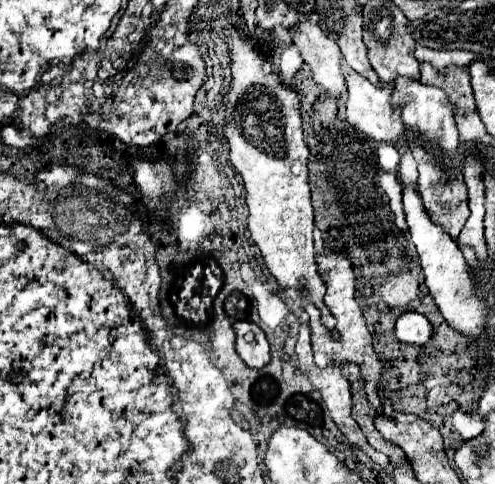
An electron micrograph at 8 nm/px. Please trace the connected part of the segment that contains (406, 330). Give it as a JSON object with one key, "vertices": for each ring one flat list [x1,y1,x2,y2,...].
{"vertices":[[406,312,396,320,396,338,406,344,428,344,434,328,430,320,418,312]]}

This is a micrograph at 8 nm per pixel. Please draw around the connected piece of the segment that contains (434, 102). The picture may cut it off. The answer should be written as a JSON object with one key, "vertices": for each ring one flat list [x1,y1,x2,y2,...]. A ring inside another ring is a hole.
{"vertices":[[398,78,392,102,394,102,394,106,398,106,402,110,402,122,408,130,418,134,422,140,438,144,438,148,444,152,442,162,446,162,448,158,452,158,456,154,458,128,456,128,456,120,454,120,454,108,448,100,448,94,442,88,424,86,424,84,420,84,420,80,412,80,412,78]]}

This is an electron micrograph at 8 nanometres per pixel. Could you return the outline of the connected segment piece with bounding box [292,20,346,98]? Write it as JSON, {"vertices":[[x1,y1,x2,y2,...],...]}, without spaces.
{"vertices":[[304,20,300,28,292,28,292,40,298,46,304,62,308,64,316,84,320,84,330,96,340,98,346,86,340,70,342,56,338,44,310,20]]}

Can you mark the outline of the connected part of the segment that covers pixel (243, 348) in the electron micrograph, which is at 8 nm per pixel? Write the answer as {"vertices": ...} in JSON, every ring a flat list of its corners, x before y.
{"vertices":[[248,320,234,324,236,330,236,352,250,368,262,368,270,362,270,346,266,334]]}

